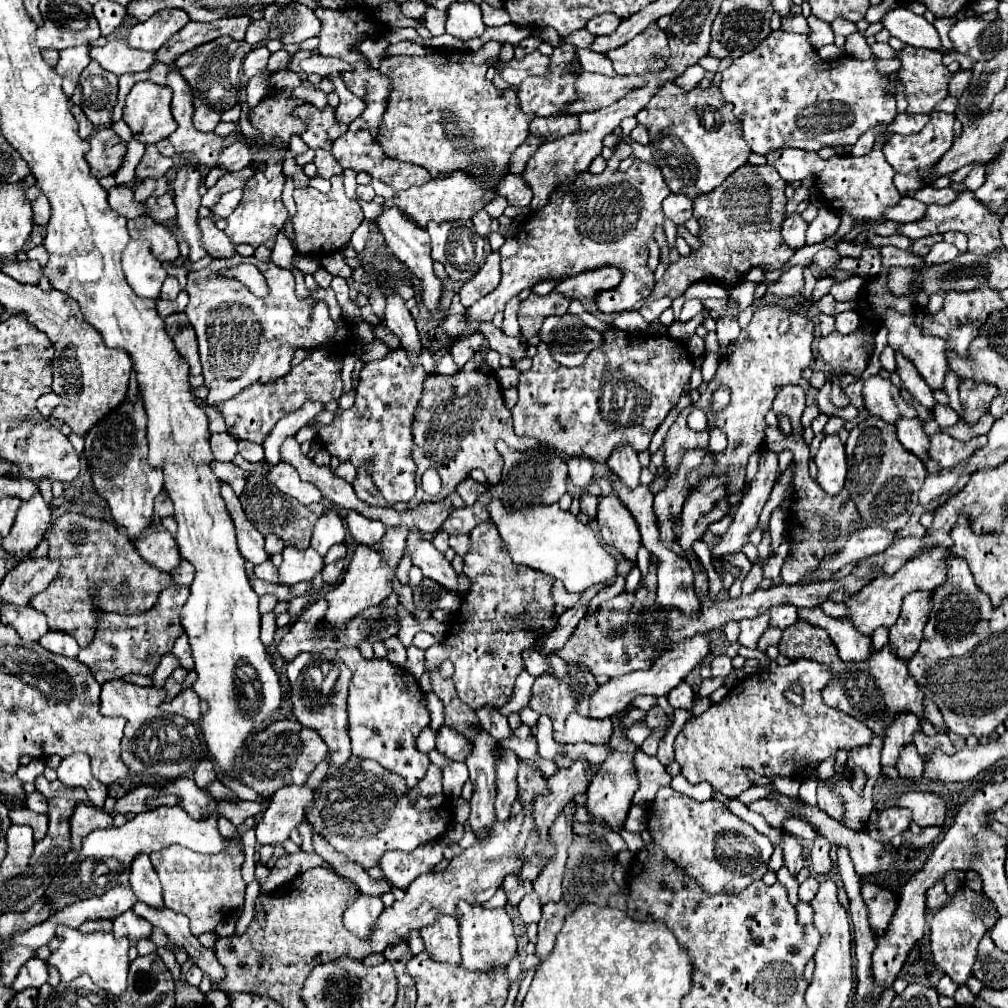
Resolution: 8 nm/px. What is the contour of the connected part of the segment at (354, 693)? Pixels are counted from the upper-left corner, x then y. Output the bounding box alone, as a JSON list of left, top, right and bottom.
[338,649,430,787]

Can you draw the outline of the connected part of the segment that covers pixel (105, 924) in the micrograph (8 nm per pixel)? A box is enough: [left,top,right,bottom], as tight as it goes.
[80,921,112,933]

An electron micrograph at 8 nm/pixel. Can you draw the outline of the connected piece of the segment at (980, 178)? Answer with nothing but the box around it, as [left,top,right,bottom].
[964,165,986,191]

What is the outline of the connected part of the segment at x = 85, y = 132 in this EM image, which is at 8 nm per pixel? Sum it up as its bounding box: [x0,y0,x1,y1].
[72,105,94,139]

